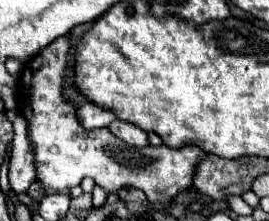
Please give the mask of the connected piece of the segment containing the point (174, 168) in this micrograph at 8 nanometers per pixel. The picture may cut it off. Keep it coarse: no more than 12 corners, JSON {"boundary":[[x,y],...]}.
{"boundary":[[69,38],[19,78],[37,180],[151,204],[193,186],[197,146],[135,148],[61,98]]}

